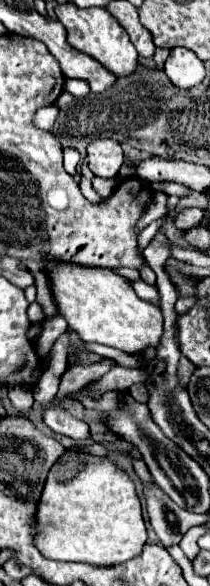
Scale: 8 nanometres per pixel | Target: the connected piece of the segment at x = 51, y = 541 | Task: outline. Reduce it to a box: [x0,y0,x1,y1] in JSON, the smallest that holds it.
[36,448,148,566]

